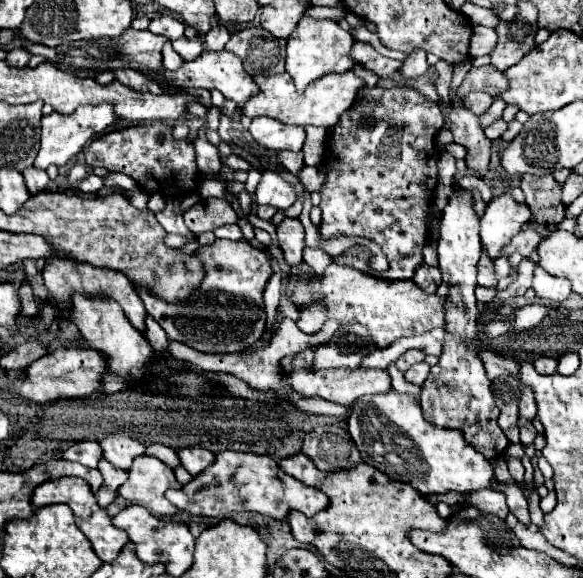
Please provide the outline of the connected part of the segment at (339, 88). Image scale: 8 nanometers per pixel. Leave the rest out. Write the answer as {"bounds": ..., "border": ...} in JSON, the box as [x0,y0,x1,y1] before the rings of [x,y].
{"bounds":[242,70,366,128],"border":[[[348,70],[344,74],[326,74],[326,76],[310,82],[310,86],[306,86],[304,92],[296,90],[290,74],[286,74],[286,72],[262,74],[262,76],[256,76],[254,80],[260,86],[260,92],[242,106],[242,112],[246,116],[250,116],[250,118],[270,116],[284,124],[300,124],[300,126],[310,124],[310,126],[322,126],[322,128],[336,126],[340,122],[342,112],[354,104],[358,90],[362,86],[366,86],[366,82],[362,78],[358,78],[352,70]]]}

